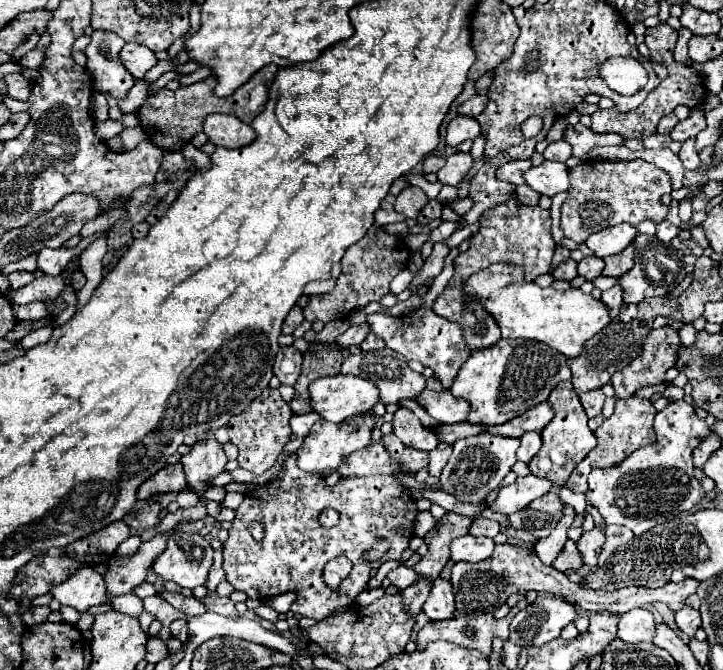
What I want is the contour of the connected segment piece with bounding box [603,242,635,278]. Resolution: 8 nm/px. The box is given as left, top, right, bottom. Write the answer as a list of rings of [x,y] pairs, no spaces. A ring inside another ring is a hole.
[[[631,242],[623,252],[615,254],[615,256],[609,256],[605,258],[605,268],[603,268],[603,276],[623,276],[625,272],[631,270],[631,264],[633,264],[633,254],[635,254],[635,242]]]

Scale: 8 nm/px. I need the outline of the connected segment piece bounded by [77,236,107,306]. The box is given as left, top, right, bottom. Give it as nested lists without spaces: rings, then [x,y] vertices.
[[[99,236],[95,242],[91,242],[83,252],[81,252],[81,270],[83,274],[87,276],[87,284],[79,290],[79,300],[77,300],[77,306],[83,306],[93,290],[99,286],[101,278],[103,278],[103,266],[101,266],[101,260],[103,260],[103,246],[105,246],[107,238],[105,236]]]

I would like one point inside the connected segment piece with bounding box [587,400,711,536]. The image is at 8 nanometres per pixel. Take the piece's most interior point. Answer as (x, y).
(655, 484)

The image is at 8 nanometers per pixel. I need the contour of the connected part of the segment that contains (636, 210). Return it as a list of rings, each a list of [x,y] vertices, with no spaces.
[[[591,160],[571,168],[569,178],[569,196],[561,206],[561,230],[577,244],[585,242],[589,234],[609,226],[623,222],[637,226],[643,220],[653,220],[659,224],[667,216],[667,208],[659,200],[663,194],[669,194],[673,190],[669,174],[645,160]]]

